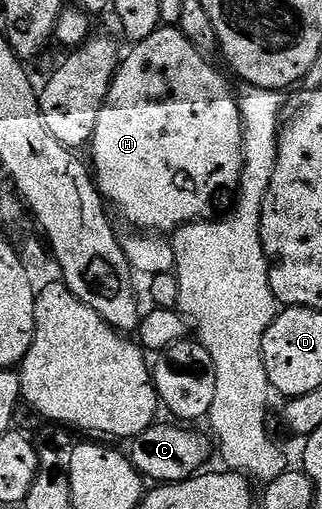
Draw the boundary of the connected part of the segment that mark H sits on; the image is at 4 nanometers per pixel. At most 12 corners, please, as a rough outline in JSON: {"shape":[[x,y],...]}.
{"shape":[[177,27],[119,62],[104,202],[171,235],[243,170],[228,74]]}

